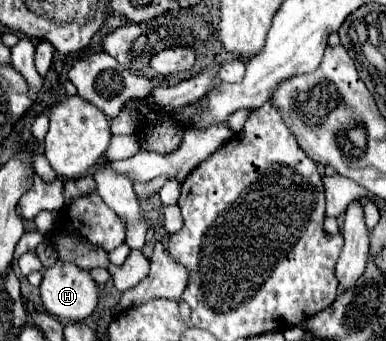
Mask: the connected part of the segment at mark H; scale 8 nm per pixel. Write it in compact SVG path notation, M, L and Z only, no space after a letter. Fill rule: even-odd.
M57 260L55 266L47 268L45 274L43 274L41 302L43 302L43 306L47 308L49 314L53 314L53 316L57 316L61 320L81 322L95 310L95 306L99 302L99 286L93 282L89 272L77 268L75 264Z

